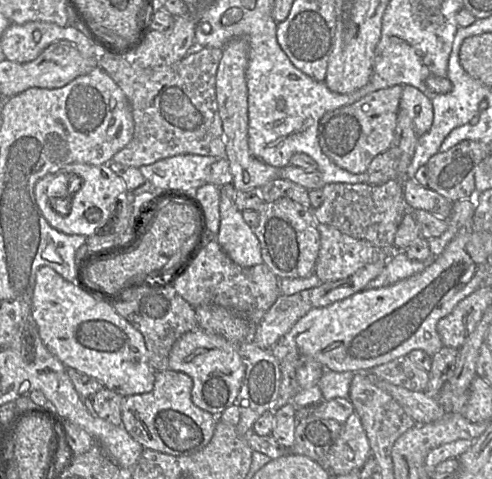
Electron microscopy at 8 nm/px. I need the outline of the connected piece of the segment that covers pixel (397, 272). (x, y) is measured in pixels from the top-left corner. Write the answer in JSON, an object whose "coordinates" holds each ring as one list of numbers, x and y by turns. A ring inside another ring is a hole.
{"coordinates":[[405,251,393,252,382,272,371,280,366,288,375,289,394,284,414,274,422,272,434,261,432,255,424,261,410,260]]}

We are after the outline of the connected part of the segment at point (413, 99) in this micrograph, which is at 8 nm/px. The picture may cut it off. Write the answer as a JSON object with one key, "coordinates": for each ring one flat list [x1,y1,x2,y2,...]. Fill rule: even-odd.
{"coordinates":[[404,85,400,100,400,109,411,119,415,133,420,137,433,123,433,105,431,99,419,89]]}

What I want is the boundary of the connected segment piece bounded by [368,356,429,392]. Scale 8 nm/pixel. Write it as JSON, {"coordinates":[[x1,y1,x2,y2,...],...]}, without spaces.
{"coordinates":[[402,356,372,368,368,373,411,391,426,392,429,373,418,367,408,356]]}

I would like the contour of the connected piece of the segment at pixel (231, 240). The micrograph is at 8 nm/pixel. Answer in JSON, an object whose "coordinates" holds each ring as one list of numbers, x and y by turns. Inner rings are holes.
{"coordinates":[[232,183,220,187,220,226,215,239,234,263,252,267,263,263,260,243,234,203,235,191]]}

